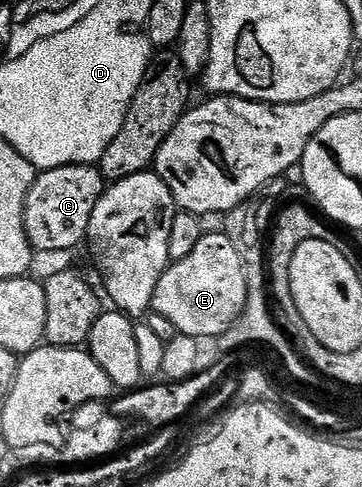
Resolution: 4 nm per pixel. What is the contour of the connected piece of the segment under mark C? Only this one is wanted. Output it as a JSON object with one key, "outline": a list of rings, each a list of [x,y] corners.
{"outline":[[[64,165],[38,172],[33,186],[25,196],[25,230],[34,250],[41,253],[61,253],[84,242],[89,235],[95,203],[105,194],[107,182],[100,168],[92,165]]]}

